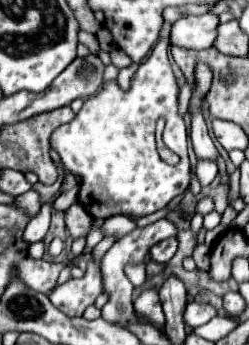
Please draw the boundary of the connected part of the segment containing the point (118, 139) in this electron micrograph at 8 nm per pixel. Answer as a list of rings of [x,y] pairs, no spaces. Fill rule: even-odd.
[[[160,39],[156,43],[150,57],[146,57],[134,73],[128,91],[120,89],[116,79],[106,81],[102,91],[88,97],[76,117],[58,127],[50,137],[50,145],[58,153],[64,169],[80,177],[78,203],[94,219],[110,219],[116,215],[138,219],[164,209],[176,195],[188,189],[188,129],[178,111],[180,87],[168,59],[168,45],[168,39]],[[158,117],[166,119],[164,143],[180,155],[182,167],[168,167],[158,157],[154,141],[154,125]]]

